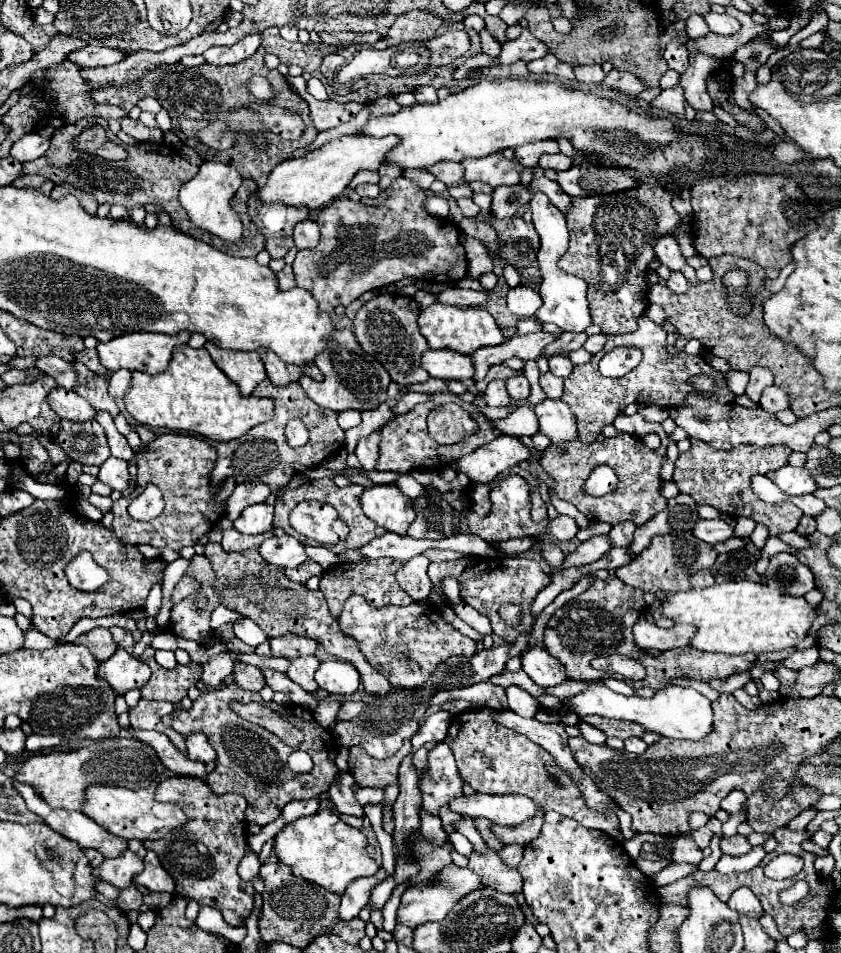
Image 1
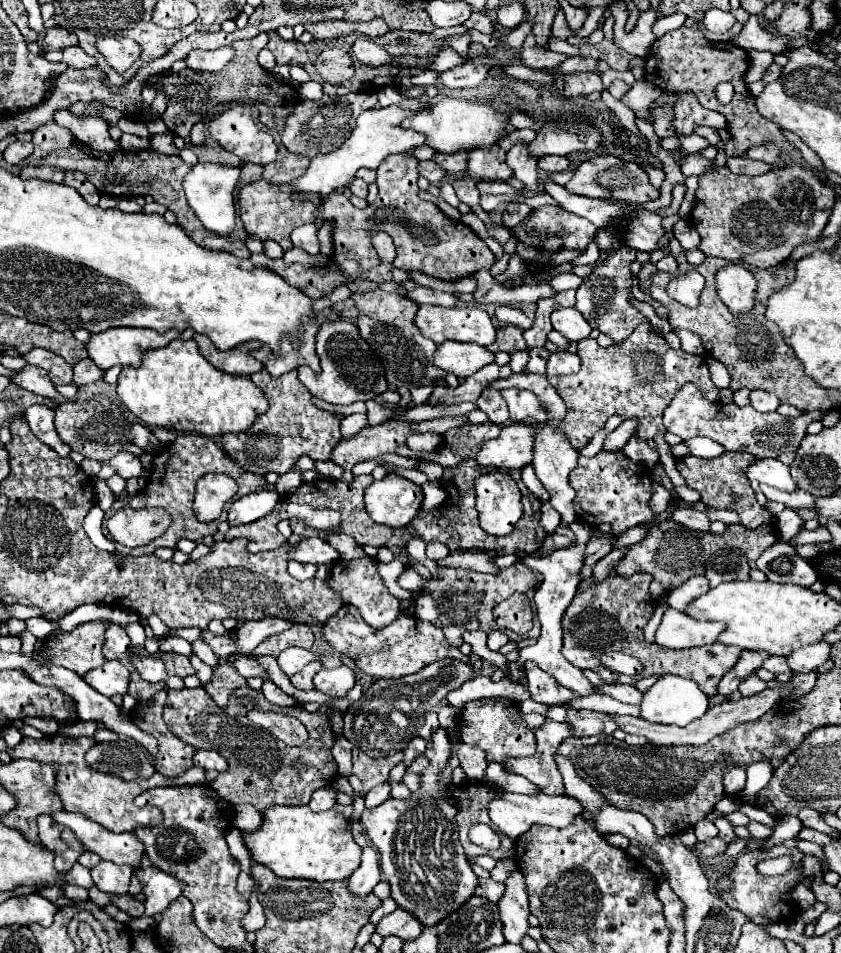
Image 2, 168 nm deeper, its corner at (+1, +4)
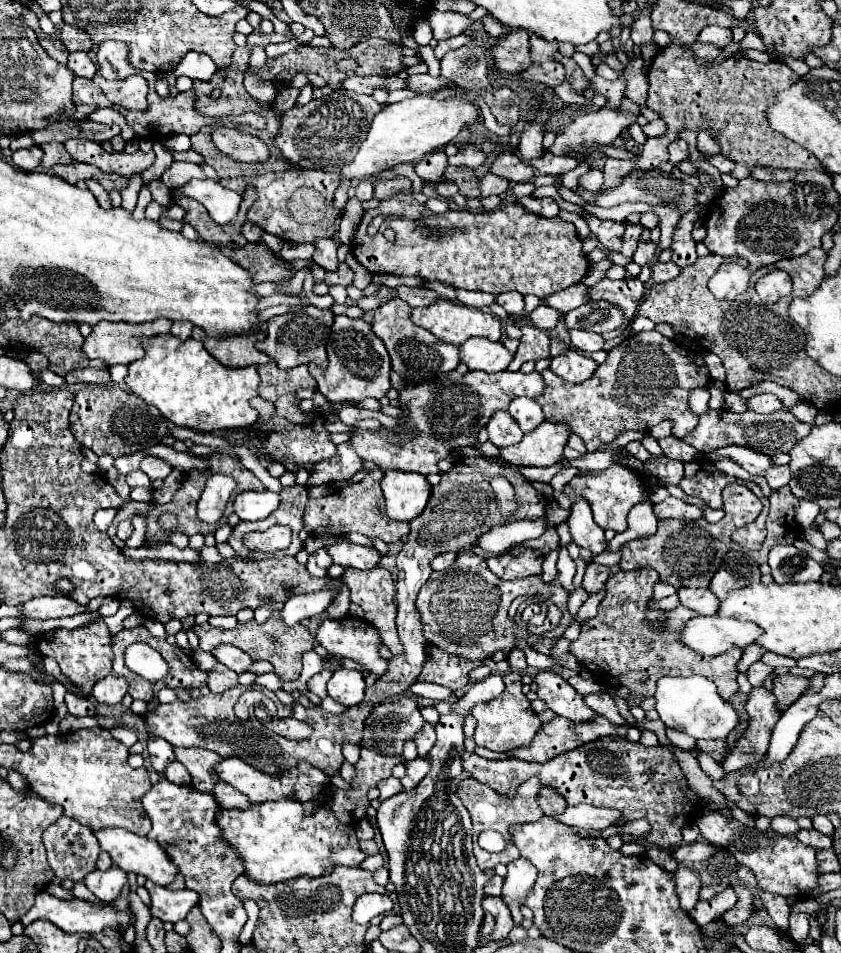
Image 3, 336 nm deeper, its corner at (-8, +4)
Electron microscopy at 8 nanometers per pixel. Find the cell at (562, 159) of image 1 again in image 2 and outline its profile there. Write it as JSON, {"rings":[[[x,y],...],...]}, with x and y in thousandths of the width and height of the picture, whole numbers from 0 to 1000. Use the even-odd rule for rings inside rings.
{"rings":[[[644,164],[640,166],[640,176],[647,180],[671,180],[678,176],[678,168],[673,164]]]}

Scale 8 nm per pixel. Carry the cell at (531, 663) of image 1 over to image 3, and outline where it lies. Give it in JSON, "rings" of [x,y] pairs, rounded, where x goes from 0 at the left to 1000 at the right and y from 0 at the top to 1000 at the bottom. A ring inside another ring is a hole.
{"rings":[[[648,703],[641,705],[636,709],[636,716],[641,720],[639,730],[650,739],[650,743],[655,743],[660,749],[672,751],[681,758],[700,758],[710,751],[710,747],[705,747],[703,743],[696,741],[693,730],[684,726],[684,722],[677,720],[674,714],[669,714],[665,707],[660,707],[658,703]]]}

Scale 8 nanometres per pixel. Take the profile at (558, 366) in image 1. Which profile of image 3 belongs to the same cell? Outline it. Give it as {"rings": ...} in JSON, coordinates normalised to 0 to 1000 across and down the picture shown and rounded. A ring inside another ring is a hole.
{"rings":[[[686,369],[660,374],[655,376],[655,384],[653,384],[655,390],[660,390],[662,395],[667,395],[672,401],[679,401],[679,403],[691,403],[700,399],[707,386],[710,386],[707,378],[703,378],[700,374],[691,374]]]}

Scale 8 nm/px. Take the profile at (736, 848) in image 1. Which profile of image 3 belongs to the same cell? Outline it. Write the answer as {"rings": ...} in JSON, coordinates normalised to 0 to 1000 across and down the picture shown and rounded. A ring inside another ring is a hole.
{"rings":[[[824,884],[824,886],[812,886],[812,888],[805,888],[798,898],[807,905],[807,907],[815,907],[815,905],[836,905],[836,902],[843,902],[843,898],[850,896],[850,888],[845,888],[843,884]]]}

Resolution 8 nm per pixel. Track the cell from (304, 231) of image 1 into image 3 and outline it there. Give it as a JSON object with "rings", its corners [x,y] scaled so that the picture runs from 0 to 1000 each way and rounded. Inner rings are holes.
{"rings":[[[377,252],[375,254],[375,267],[372,267],[372,275],[379,277],[384,283],[389,285],[398,285],[403,275],[401,275],[401,256],[398,252]]]}

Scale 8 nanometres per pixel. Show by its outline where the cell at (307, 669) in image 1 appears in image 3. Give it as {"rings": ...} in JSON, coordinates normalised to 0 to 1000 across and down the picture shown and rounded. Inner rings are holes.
{"rings":[[[384,703],[384,705],[375,707],[375,709],[365,716],[365,724],[367,724],[370,728],[377,728],[379,732],[386,732],[386,730],[389,730],[386,718],[389,718],[391,711],[394,711],[394,705],[391,705],[391,703]]]}

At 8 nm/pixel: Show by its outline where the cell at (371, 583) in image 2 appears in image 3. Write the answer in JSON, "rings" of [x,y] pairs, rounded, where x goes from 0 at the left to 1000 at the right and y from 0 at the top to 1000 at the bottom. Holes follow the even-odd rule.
{"rings":[[[448,594],[444,598],[434,598],[434,600],[424,600],[424,598],[413,596],[410,598],[410,613],[415,615],[415,621],[417,621],[415,630],[432,638],[434,651],[451,661],[455,676],[467,684],[467,688],[482,686],[479,676],[477,676],[477,672],[472,667],[472,661],[470,661],[472,636],[470,636],[470,613],[465,609],[465,602],[458,596],[453,596],[453,594]]]}

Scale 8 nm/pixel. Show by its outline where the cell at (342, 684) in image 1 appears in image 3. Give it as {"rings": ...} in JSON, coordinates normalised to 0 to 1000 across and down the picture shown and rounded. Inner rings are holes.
{"rings":[[[401,703],[396,705],[394,714],[389,716],[389,726],[391,730],[408,739],[408,741],[422,741],[427,737],[432,737],[434,732],[434,714],[432,707],[424,703]]]}

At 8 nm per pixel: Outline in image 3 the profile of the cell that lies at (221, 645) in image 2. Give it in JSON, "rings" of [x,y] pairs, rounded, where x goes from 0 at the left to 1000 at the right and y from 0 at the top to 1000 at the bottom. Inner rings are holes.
{"rings":[[[325,642],[320,646],[320,651],[313,653],[313,655],[306,655],[303,651],[296,651],[296,653],[282,655],[275,661],[253,659],[251,655],[234,655],[229,659],[229,663],[237,667],[239,682],[249,684],[258,676],[277,676],[277,678],[291,682],[301,693],[317,693],[317,695],[322,695],[325,701],[327,701],[327,707],[334,714],[353,714],[356,711],[356,705],[358,705],[358,688],[360,688],[360,684],[372,682],[372,676],[375,676],[372,665],[365,659],[360,659],[358,655],[351,655],[351,657],[337,655],[332,642]]]}

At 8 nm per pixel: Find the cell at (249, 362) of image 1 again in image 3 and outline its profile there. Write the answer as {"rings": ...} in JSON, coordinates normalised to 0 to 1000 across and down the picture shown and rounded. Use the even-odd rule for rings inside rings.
{"rings":[[[229,344],[227,353],[239,357],[244,361],[244,367],[253,376],[258,376],[265,384],[272,384],[272,386],[308,384],[308,382],[317,382],[322,378],[315,369],[308,369],[303,365],[303,359],[308,355],[306,348],[268,353],[268,355],[253,355],[253,353],[246,353],[239,344]]]}

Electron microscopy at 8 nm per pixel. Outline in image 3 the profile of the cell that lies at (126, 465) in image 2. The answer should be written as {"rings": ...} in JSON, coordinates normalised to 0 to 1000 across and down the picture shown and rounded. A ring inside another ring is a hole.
{"rings":[[[175,478],[168,483],[168,493],[180,502],[180,504],[187,504],[187,502],[199,502],[206,493],[206,489],[191,481],[182,481],[182,478]]]}

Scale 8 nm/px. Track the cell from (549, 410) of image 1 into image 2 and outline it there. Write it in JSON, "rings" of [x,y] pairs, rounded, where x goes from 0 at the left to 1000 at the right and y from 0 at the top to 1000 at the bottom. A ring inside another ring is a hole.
{"rings":[[[654,439],[654,441],[649,441],[649,443],[644,443],[644,445],[637,447],[633,489],[637,491],[637,499],[644,506],[644,510],[654,516],[654,529],[666,537],[668,548],[678,550],[678,548],[685,546],[685,539],[683,539],[683,533],[680,533],[680,525],[683,525],[685,516],[675,508],[675,497],[685,491],[687,474],[680,470],[675,458],[668,453],[668,445],[671,445],[668,439],[661,439],[661,441]]]}

